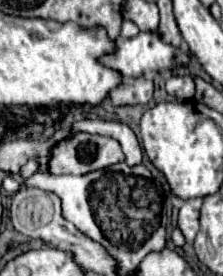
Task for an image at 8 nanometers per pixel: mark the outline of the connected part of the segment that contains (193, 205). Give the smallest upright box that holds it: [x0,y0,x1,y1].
[178,197,202,243]

